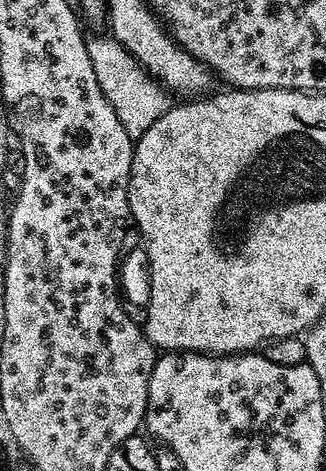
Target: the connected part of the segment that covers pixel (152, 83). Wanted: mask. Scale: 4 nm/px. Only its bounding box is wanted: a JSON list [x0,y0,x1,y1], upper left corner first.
[87,37,172,140]

